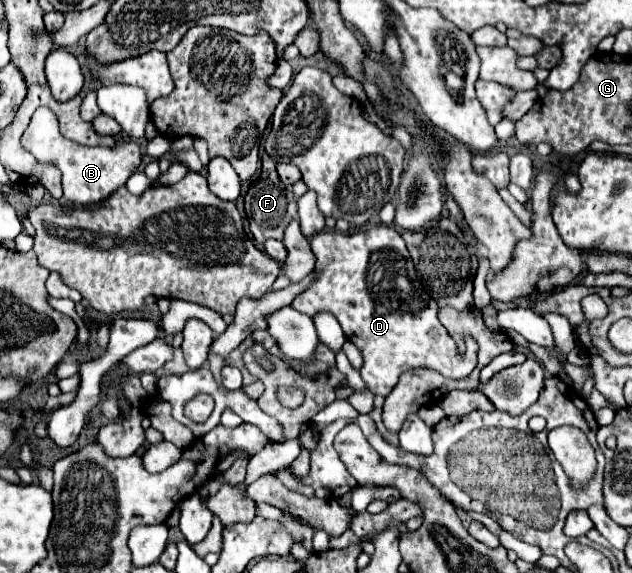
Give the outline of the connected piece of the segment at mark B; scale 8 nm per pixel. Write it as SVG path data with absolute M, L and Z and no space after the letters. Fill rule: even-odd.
M48 107L36 109L26 133L22 135L22 145L38 161L52 161L58 165L62 171L64 199L74 201L76 205L96 205L106 199L112 191L124 185L142 163L142 153L136 141L116 141L114 147L88 147L62 137L58 117Z

